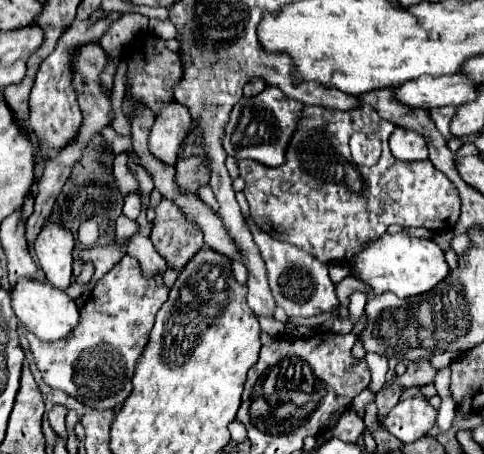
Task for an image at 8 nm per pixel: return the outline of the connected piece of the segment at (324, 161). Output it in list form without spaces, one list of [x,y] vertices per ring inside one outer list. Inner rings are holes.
[[[306,106],[302,120],[298,124],[298,130],[294,132],[294,138],[290,142],[290,148],[286,152],[286,164],[280,168],[268,168],[256,160],[238,160],[238,172],[246,182],[244,196],[250,204],[250,214],[258,228],[268,232],[270,236],[290,242],[298,246],[300,250],[310,252],[324,264],[328,262],[340,262],[348,264],[352,262],[358,248],[366,246],[370,240],[376,240],[386,232],[390,224],[402,224],[402,226],[416,226],[416,228],[428,228],[432,232],[450,230],[450,226],[456,224],[460,216],[460,196],[454,184],[438,172],[430,160],[420,162],[402,162],[396,160],[388,148],[388,136],[394,130],[394,124],[388,120],[382,120],[374,108],[368,108],[368,126],[372,126],[380,138],[382,138],[382,156],[378,166],[366,168],[354,164],[348,148],[348,140],[354,134],[354,130],[364,128],[364,110],[356,108],[350,112],[338,112],[328,110],[320,106]]]

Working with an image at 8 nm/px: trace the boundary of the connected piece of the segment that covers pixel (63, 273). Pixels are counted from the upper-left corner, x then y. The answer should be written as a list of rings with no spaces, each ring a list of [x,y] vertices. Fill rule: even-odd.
[[[46,224],[36,238],[36,256],[46,280],[66,290],[72,284],[72,248],[74,236],[58,224]]]

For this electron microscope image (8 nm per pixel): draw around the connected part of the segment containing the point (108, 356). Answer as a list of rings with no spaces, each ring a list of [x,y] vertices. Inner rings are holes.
[[[124,256],[102,280],[96,282],[80,312],[80,324],[74,328],[74,334],[48,344],[24,330],[44,382],[90,408],[120,408],[132,390],[130,380],[136,362],[142,356],[154,318],[166,302],[168,292],[170,288],[164,284],[162,276],[142,276],[138,260]]]

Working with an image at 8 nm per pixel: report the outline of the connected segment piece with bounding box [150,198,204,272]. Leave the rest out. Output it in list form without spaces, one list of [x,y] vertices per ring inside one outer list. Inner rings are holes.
[[[163,198],[154,212],[156,218],[150,240],[166,262],[180,272],[190,262],[190,256],[204,246],[202,230],[186,220],[184,212],[168,199]]]

